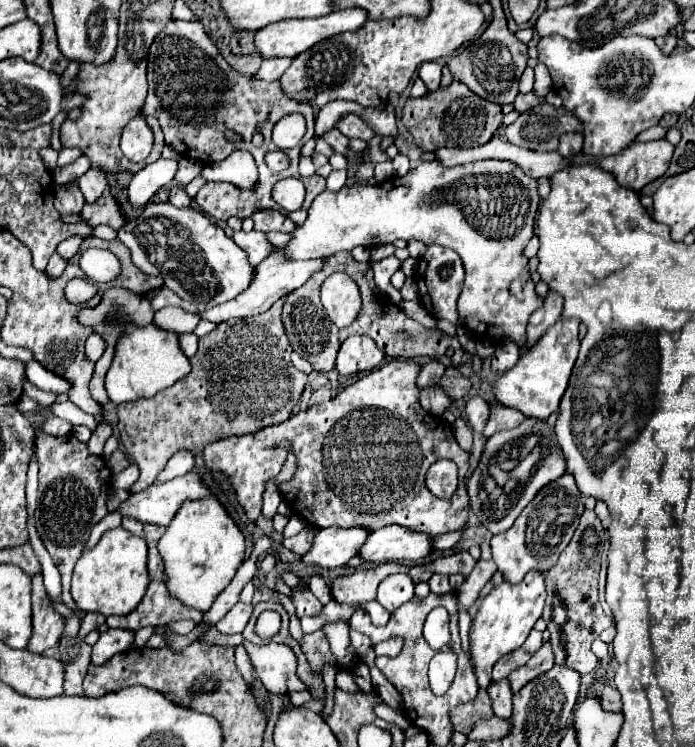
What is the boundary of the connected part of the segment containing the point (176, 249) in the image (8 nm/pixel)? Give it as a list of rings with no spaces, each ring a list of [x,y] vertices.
[[[170,202],[148,204],[138,218],[120,228],[118,238],[128,246],[132,262],[142,272],[162,276],[164,286],[180,298],[194,302],[200,312],[232,300],[248,288],[254,276],[246,252],[196,206],[176,208]]]

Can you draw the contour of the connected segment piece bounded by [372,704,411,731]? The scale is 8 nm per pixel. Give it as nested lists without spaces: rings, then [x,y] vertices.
[[[380,704],[380,705],[374,706],[372,710],[380,718],[383,718],[385,721],[389,721],[389,723],[396,724],[403,731],[405,731],[406,728],[408,728],[408,726],[411,725],[410,719],[408,719],[408,717],[404,714],[402,710],[392,709],[386,704]]]

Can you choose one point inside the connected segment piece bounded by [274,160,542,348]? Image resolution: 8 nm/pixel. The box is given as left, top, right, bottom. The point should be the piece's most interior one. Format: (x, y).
(485, 213)

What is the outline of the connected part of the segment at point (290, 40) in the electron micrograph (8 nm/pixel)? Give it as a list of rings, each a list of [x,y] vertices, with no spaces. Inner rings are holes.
[[[348,8],[348,10],[338,10],[338,12],[330,12],[330,16],[320,16],[314,20],[282,20],[278,24],[270,24],[266,28],[262,28],[262,32],[254,34],[254,46],[258,50],[258,54],[268,60],[268,58],[294,58],[300,52],[308,50],[310,46],[314,46],[316,42],[348,32],[348,30],[356,30],[362,28],[362,24],[366,22],[366,12],[360,8]]]

